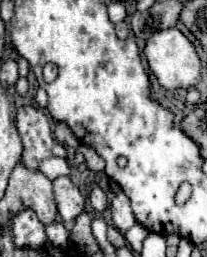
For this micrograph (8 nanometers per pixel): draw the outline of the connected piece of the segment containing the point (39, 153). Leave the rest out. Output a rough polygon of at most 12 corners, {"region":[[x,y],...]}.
{"region":[[20,107],[20,163],[36,171],[42,159],[70,159],[52,137],[44,109]]}

